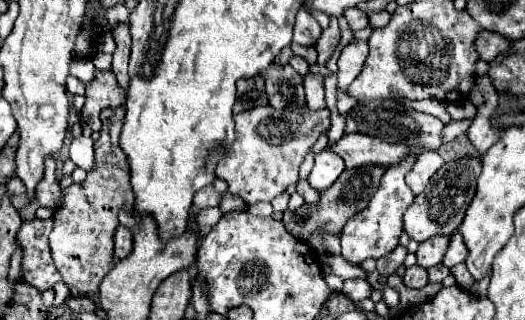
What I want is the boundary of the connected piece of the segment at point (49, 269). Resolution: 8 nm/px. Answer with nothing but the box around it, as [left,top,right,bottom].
[18,220,60,292]

